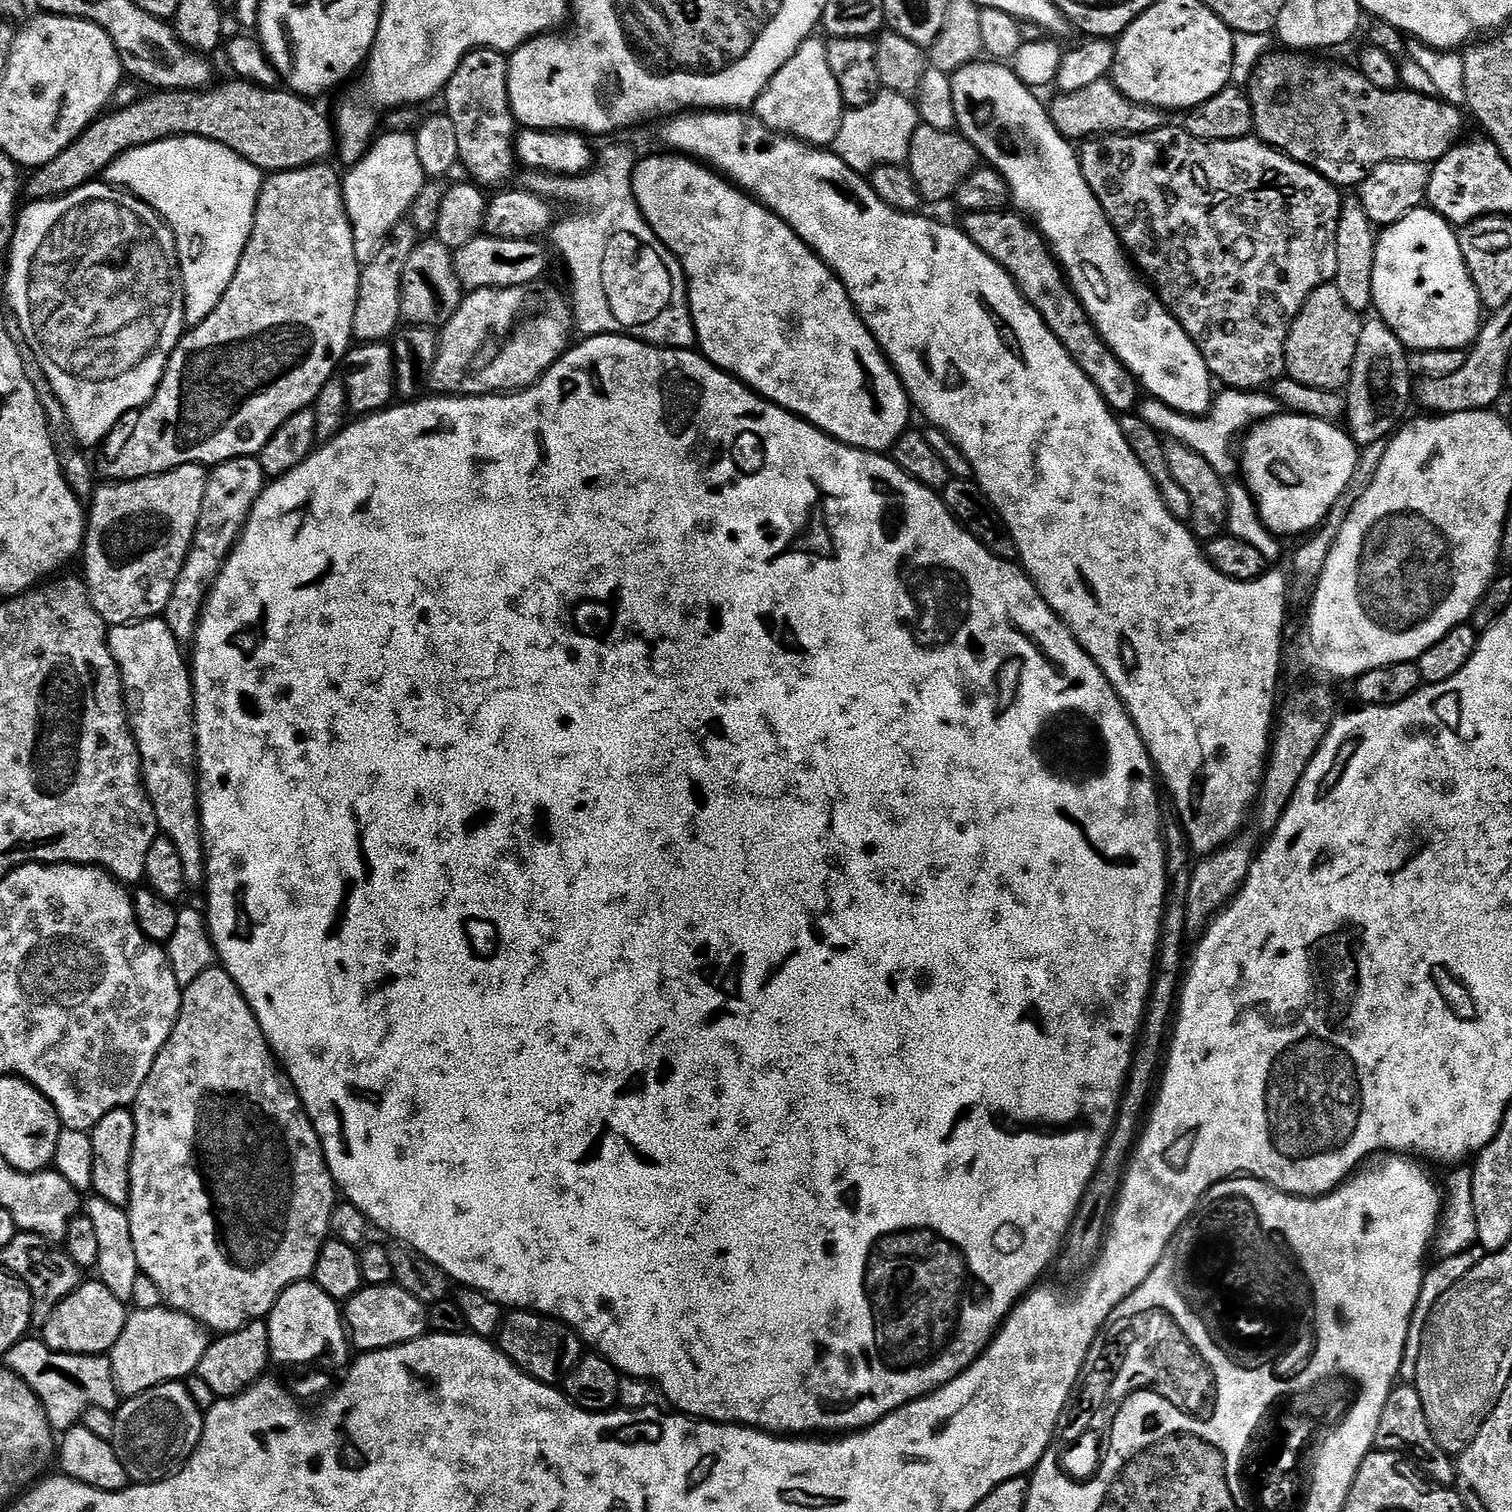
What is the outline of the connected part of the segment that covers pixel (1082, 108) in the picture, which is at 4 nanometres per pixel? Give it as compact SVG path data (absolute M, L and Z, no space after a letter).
M1107 79L1094 82L1090 86L1086 86L1077 92L1069 92L1067 94L1057 95L1057 100L1050 104L1050 115L1056 121L1056 129L1067 139L1076 142L1081 138L1091 137L1093 134L1135 134L1144 136L1148 132L1156 132L1159 128L1165 127L1165 113L1159 108L1148 108L1145 104L1134 104L1131 100L1125 98L1121 94L1115 83L1109 82Z

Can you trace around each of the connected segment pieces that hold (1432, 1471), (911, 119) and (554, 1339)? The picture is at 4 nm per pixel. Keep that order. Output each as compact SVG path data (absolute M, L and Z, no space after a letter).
M1411 1383L1402 1384L1393 1387L1390 1398L1386 1398L1386 1406L1382 1406L1382 1418L1378 1418L1375 1447L1379 1451L1390 1452L1397 1457L1405 1456L1406 1459L1413 1460L1429 1476L1427 1479L1433 1485L1455 1485L1456 1465L1453 1457L1443 1452L1438 1442L1434 1442L1434 1434L1430 1434L1430 1426L1426 1426L1426 1414L1422 1410L1422 1398L1418 1390Z
M881 91L866 106L845 111L836 135L834 151L854 171L871 173L880 164L904 164L918 123L917 105L909 97Z
M512 1310L505 1315L504 1322L500 1326L498 1347L528 1376L534 1377L543 1384L556 1386L561 1381L556 1376L550 1378L554 1368L556 1368L556 1374L558 1372L569 1374L581 1355L582 1344L573 1329L561 1324L558 1320L553 1320L551 1316L542 1316L531 1310Z

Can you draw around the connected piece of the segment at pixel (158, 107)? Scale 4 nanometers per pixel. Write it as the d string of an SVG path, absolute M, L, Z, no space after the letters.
M231 78L225 84L219 82L203 90L156 90L153 96L144 95L135 103L117 107L117 112L109 111L98 116L58 158L54 158L44 167L31 173L32 181L28 184L29 201L50 200L72 192L83 184L91 184L96 176L103 173L119 156L134 150L138 146L153 144L158 140L169 140L171 136L201 136L207 140L218 142L230 150L234 150L246 162L260 169L261 173L289 172L295 168L308 168L311 164L327 161L327 156L338 144L338 136L334 131L331 119L327 120L311 99L305 98L291 90L275 92L272 86L253 84L250 80Z

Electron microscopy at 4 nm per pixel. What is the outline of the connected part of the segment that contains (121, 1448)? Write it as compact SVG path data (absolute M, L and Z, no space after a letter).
M184 1382L159 1384L142 1394L127 1397L114 1415L114 1436L110 1443L118 1454L118 1462L122 1462L129 1474L135 1473L135 1468L152 1468L155 1464L179 1465L199 1441L204 1426L201 1409L192 1401Z

